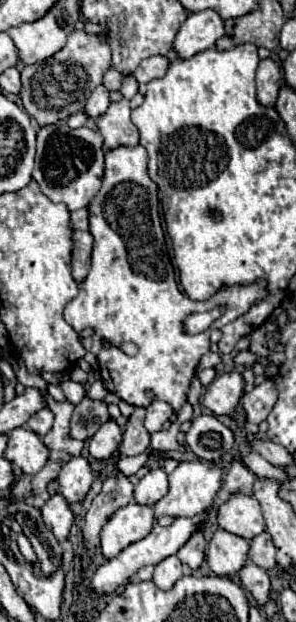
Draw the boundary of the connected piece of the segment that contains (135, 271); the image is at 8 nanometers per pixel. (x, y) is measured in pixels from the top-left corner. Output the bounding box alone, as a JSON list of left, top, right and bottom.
[65,144,269,412]

